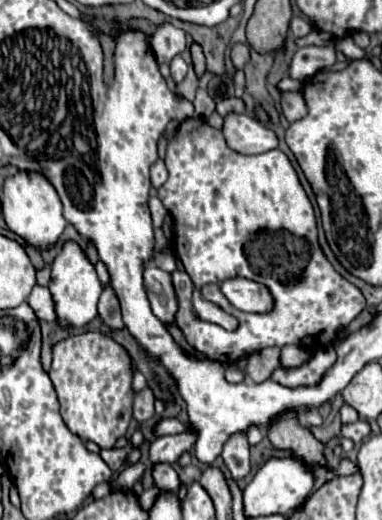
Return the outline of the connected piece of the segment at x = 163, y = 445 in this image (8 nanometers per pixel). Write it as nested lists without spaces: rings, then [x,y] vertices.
[[[185,431],[179,435],[167,435],[167,437],[157,437],[151,447],[149,447],[149,457],[153,463],[163,461],[163,463],[175,463],[183,451],[189,451],[195,445],[197,431]]]

